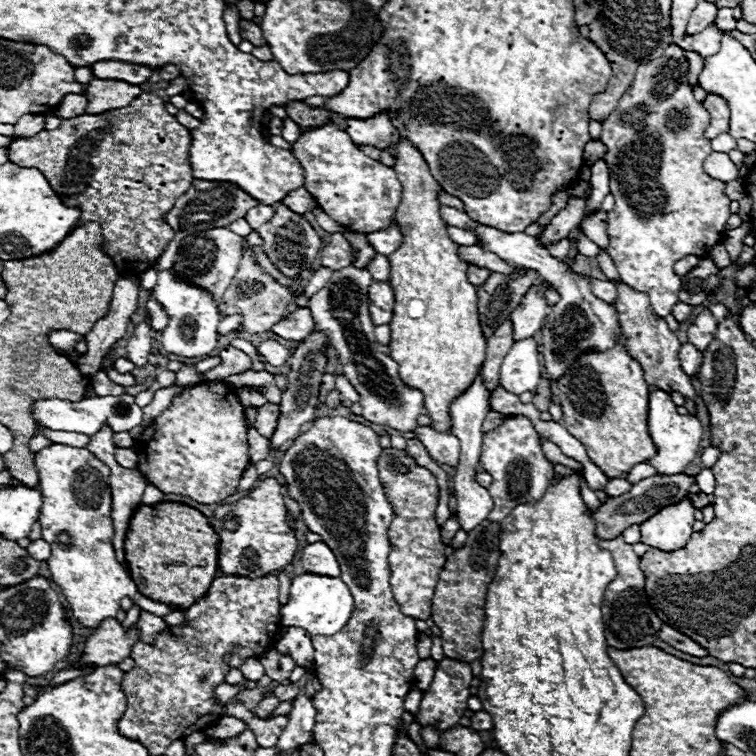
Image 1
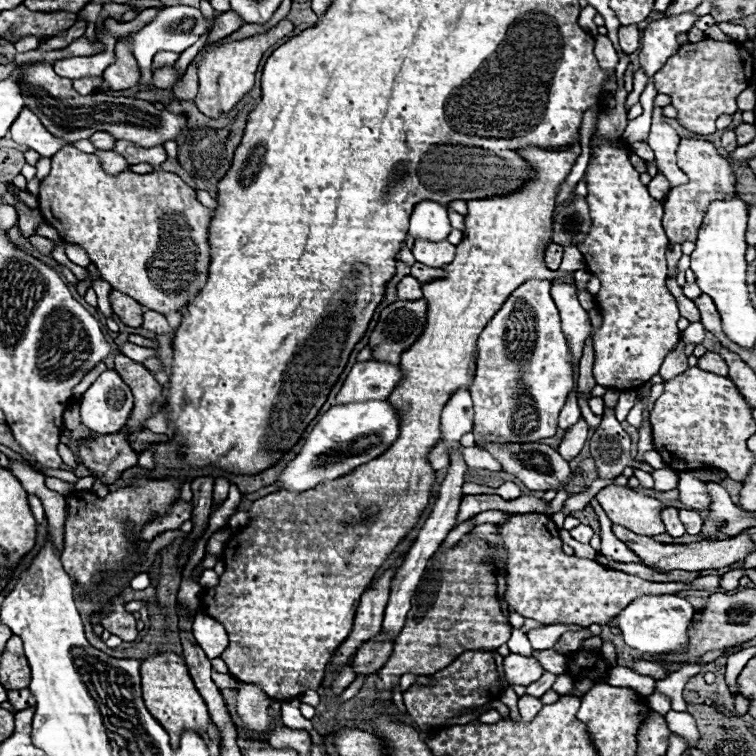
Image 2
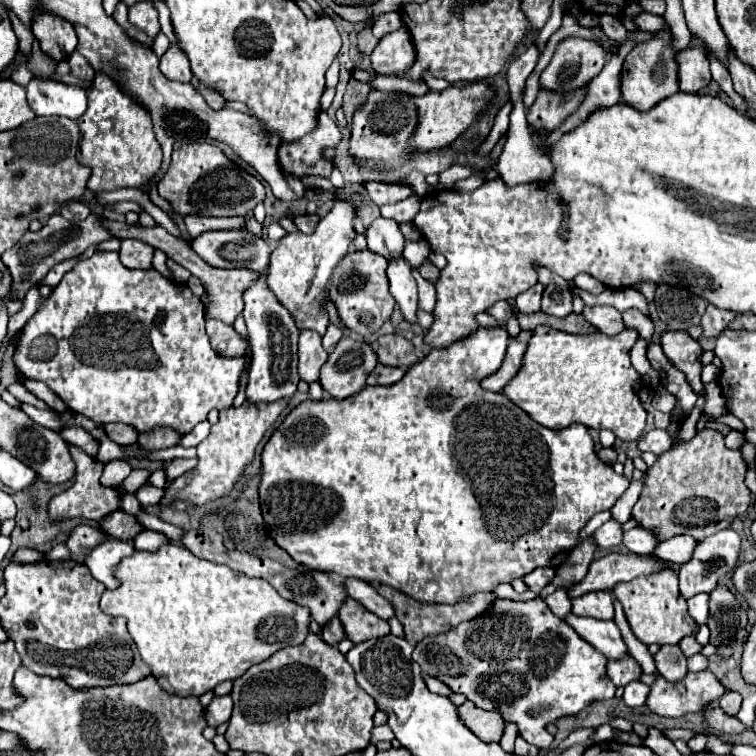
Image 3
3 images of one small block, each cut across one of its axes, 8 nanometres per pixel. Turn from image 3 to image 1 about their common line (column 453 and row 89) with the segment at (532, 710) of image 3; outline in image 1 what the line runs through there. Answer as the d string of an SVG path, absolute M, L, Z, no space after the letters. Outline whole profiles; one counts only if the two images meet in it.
M670 44L664 54L644 66L638 66L636 70L636 78L632 82L632 86L626 90L626 94L622 96L622 100L618 102L616 110L602 122L602 136L600 136L600 142L606 144L608 152L604 156L604 162L608 164L610 168L610 192L616 200L616 206L614 210L608 212L608 220L606 220L606 228L608 228L608 254L612 256L614 260L614 266L618 270L618 276L622 282L626 282L628 286L640 290L640 292L646 292L650 296L650 302L652 302L652 310L656 312L656 316L660 318L666 318L670 312L672 312L672 306L678 302L678 292L682 288L682 282L680 278L674 274L674 262L678 262L680 258L688 256L688 254L694 254L694 256L708 256L710 248L722 240L722 234L724 234L724 222L730 218L730 200L722 194L724 190L724 182L718 182L718 180L712 180L704 170L702 170L702 162L706 160L706 156L712 152L710 148L710 140L704 138L704 130L708 128L708 122L710 122L710 116L708 112L704 110L704 106L700 102L694 100L694 92L692 88L688 86L688 62L686 62L686 56L684 56L684 50L680 50L676 44Z

